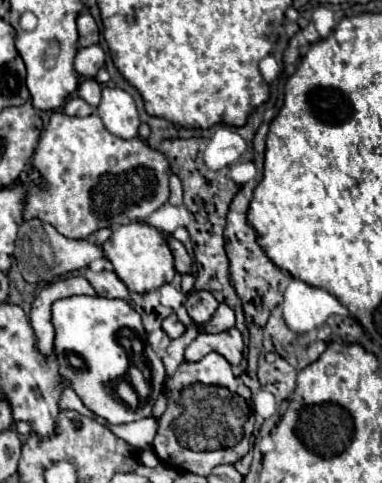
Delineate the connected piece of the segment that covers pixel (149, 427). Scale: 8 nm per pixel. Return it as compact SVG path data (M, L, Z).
M154 417L142 419L142 421L134 421L130 425L106 425L112 429L112 433L120 439L124 439L126 443L130 443L136 449L150 449L152 441L156 437L158 431L158 421Z

